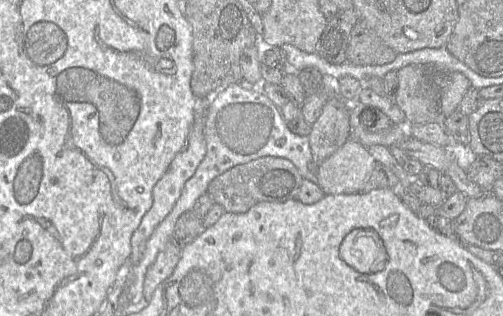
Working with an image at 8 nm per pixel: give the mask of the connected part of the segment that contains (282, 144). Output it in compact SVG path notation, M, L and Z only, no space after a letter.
M231 84L210 99L204 126L206 154L193 176L186 181L181 196L171 212L157 226L149 238L145 251L135 265L134 288L143 290L145 276L164 245L172 240L174 226L178 218L190 211L196 201L206 194L209 183L230 168L245 164L264 156L282 157L290 160L304 179L317 180L315 165L308 136L291 132L278 108L263 92L244 88L240 84Z

